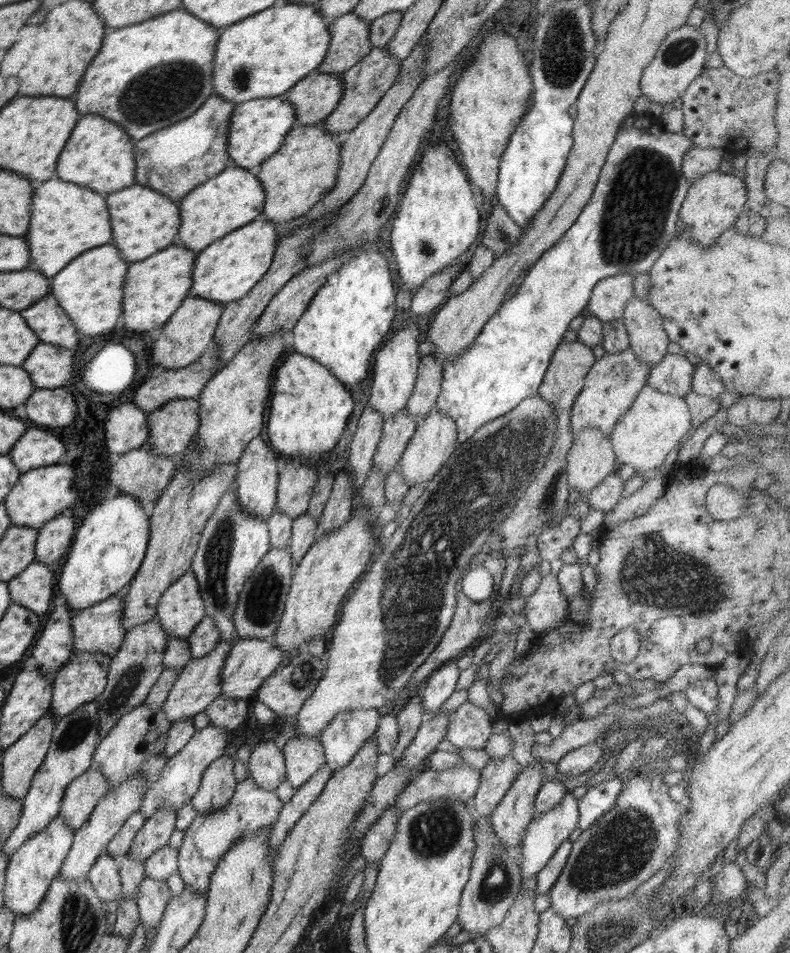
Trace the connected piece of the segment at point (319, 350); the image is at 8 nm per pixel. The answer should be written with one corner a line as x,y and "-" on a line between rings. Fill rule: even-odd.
377,248
366,249
357,257
342,263
334,274
326,277
326,282
318,289
317,295
309,302
292,330
291,351
309,356
325,366
349,389
370,376
372,356
381,348
388,334
392,334
392,320
396,312
396,288
390,277
387,258

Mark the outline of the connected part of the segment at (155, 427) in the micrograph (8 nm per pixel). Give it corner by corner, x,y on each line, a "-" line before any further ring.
174,399
159,407
152,413
148,413
148,427
150,427
150,438
146,446
152,447
154,455
167,456
173,461
180,461
187,448
192,442
192,438
197,436
198,428
200,426
200,403
193,399

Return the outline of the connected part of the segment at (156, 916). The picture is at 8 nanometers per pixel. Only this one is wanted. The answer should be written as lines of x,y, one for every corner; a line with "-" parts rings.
144,878
138,886
136,905
139,918
145,930
157,928
170,901
171,891
165,882
156,882
152,878

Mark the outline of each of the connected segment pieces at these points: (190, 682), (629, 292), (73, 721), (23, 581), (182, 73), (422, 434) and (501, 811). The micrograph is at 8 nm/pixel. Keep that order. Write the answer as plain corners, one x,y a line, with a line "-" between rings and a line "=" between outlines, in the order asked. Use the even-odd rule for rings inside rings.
220,640
213,651
202,658
191,658
177,673
177,680
168,693
167,699
161,706
170,722
176,722
185,718
194,718
196,714
204,712
204,709
216,698
221,696
221,672
226,657
229,655
231,644
=
617,274
603,278
592,289
588,312
603,322
623,317
626,303
634,297
634,275
=
97,701
81,704
70,714
56,720
52,740
42,764
38,767
30,788
23,798
22,812
16,828
12,830
4,844
7,857
10,858
27,838
45,829
48,823
60,813
62,798
66,787
94,764
93,754
99,743
99,722
=
36,560
32,561
17,577
8,582
10,598
14,603
34,611
42,618
50,602
57,595
54,567
=
183,7
160,14
153,19
108,30
96,58
85,68
76,92
72,95
80,116
98,114
121,126
134,141
183,121
196,112
212,94
210,78
220,30
185,11
=
436,409
430,416
418,421
414,436
410,438
406,450
402,453
400,466
402,478
406,480
409,487
413,485
425,486
428,482
433,481
434,476
438,475
442,466
450,459
457,447
456,424
=
538,765
521,767
510,790
488,817
504,848
513,850
523,842
527,826
538,815
535,812
534,799
544,780
545,774

